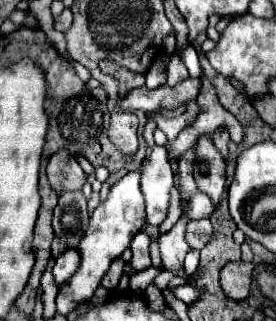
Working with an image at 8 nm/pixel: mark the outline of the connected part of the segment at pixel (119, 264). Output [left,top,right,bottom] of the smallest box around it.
[101,257,125,291]

